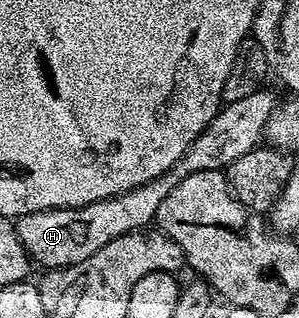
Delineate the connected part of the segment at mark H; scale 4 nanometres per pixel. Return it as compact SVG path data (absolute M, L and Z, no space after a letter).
M269 88L252 92L252 96L244 96L244 100L225 103L217 116L210 121L208 128L200 132L200 136L167 174L108 200L86 202L83 206L67 206L57 210L28 212L16 219L18 239L24 244L31 259L37 265L39 262L46 270L59 270L65 266L80 264L80 260L88 260L88 256L96 256L96 252L100 252L100 248L104 248L108 240L116 240L116 236L149 227L154 222L164 196L168 196L168 192L172 192L172 188L176 188L176 184L184 180L184 176L205 170L225 171L232 160L240 160L244 152L252 152L263 141L266 125L275 105L276 99Z

